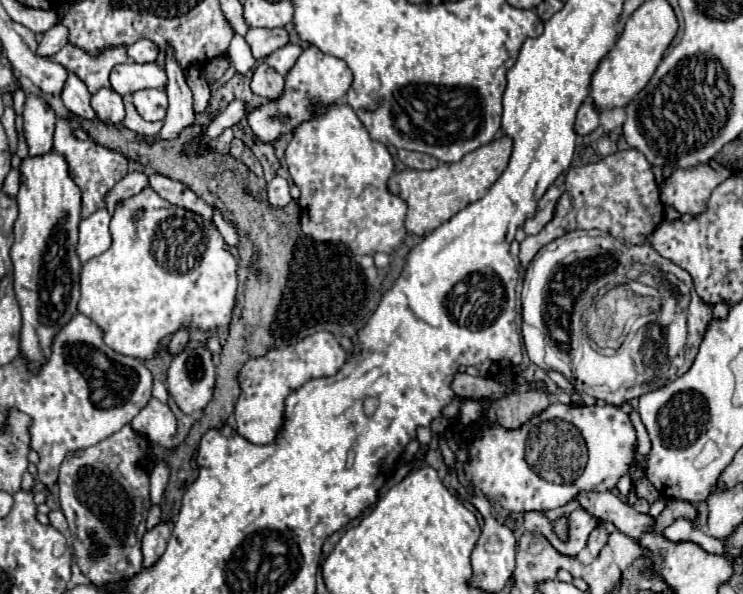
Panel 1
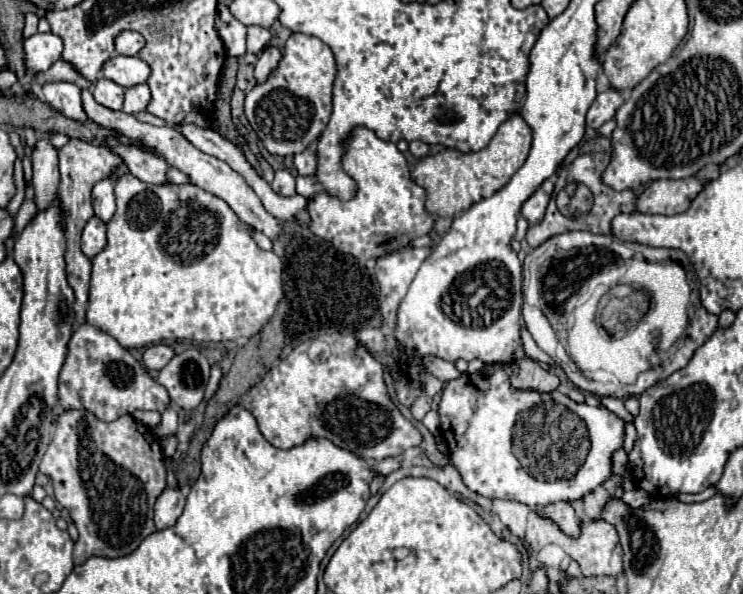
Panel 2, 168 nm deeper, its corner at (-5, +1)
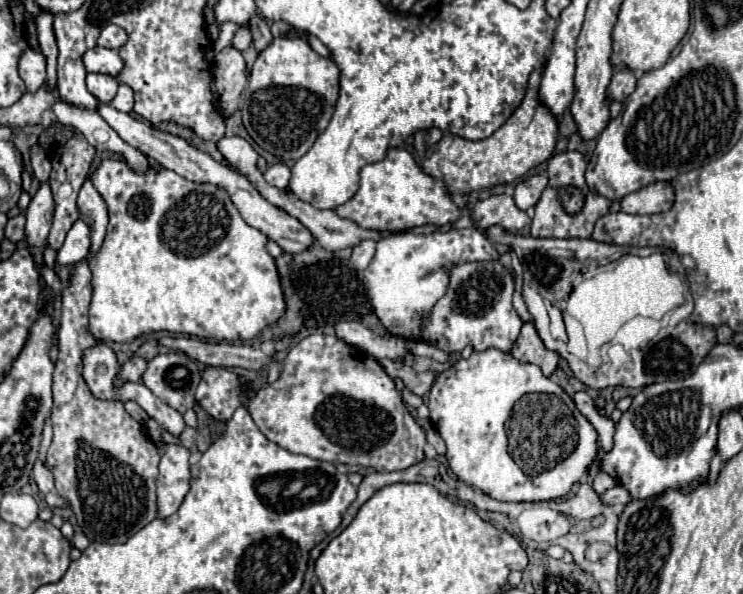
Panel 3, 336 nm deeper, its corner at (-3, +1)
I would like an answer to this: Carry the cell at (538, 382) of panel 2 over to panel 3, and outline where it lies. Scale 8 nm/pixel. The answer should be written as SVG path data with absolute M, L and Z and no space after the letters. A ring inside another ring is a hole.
M531 321L523 325L523 329L519 333L519 339L515 341L515 345L511 349L511 355L521 363L539 365L545 377L553 375L553 371L557 369L557 361L559 361L557 353L545 349L545 345L539 339L539 335L537 335Z

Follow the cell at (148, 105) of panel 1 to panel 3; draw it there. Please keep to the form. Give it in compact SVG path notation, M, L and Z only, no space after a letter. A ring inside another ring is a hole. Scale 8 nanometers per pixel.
M119 85L119 91L117 91L115 99L109 105L115 107L117 111L129 113L133 109L133 89L129 85Z

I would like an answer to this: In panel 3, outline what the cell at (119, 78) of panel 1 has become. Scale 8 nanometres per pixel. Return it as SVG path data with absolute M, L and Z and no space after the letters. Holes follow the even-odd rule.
M99 45L83 55L83 63L89 73L105 73L111 77L117 77L125 67L125 61L115 49L105 49Z

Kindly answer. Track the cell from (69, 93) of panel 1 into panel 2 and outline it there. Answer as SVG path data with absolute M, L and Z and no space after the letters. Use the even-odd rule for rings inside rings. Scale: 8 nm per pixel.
M83 89L83 107L85 107L89 119L95 121L97 125L101 125L101 127L105 127L105 129L111 129L111 131L115 131L117 135L123 135L123 137L127 137L127 139L131 139L131 141L141 143L145 149L149 149L149 151L153 151L155 155L159 155L161 159L165 159L165 163L167 163L169 167L175 167L175 169L183 171L183 173L191 179L193 185L197 185L197 187L209 191L209 193L221 197L221 199L237 213L237 217L239 217L241 221L245 221L245 223L249 223L253 229L265 233L271 241L275 241L275 239L281 235L281 229L283 229L283 227L281 227L281 221L275 219L271 213L265 211L265 207L261 205L259 197L257 197L255 191L245 183L245 179L243 179L237 171L233 171L225 161L221 161L221 159L217 159L217 157L209 157L207 153L201 153L197 147L193 147L193 145L191 145L181 133L177 133L173 127L169 127L169 125L165 125L165 127L155 127L155 125L137 121L135 115L127 115L127 113L123 113L123 111L107 109L107 107L99 105L99 103L93 99L93 95L91 95L89 89Z

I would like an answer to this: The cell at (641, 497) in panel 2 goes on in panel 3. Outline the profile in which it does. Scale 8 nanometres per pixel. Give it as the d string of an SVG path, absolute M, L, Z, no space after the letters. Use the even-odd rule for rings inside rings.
M617 485L617 487L609 489L609 491L605 491L605 493L601 495L601 499L603 499L603 503L607 503L607 505L615 505L615 503L627 505L627 503L631 501L631 495L629 495L627 489L623 489L621 485Z

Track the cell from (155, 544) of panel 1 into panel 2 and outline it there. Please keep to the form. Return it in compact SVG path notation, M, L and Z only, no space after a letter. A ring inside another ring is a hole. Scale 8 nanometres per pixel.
M165 487L155 503L155 527L159 531L173 527L177 523L177 519L181 517L183 507L185 507L183 491L173 489L173 487Z

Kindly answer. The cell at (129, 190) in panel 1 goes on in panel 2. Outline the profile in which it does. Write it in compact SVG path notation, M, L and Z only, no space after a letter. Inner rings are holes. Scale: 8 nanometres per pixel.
M105 179L93 185L93 209L95 215L107 223L115 213L115 195L113 195L113 181Z

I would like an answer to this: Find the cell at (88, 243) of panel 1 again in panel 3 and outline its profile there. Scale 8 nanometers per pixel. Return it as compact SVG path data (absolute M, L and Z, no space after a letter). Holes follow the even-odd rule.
M79 219L67 233L63 249L59 249L57 253L57 261L61 265L71 265L75 261L85 259L89 255L89 249L91 249L91 229L87 227L85 221Z

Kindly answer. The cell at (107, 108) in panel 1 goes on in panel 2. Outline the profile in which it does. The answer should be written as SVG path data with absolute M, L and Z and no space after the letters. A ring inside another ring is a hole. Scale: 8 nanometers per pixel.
M99 77L91 91L93 91L93 97L97 103L101 103L109 109L115 109L115 111L119 111L123 107L125 89L121 89L121 85L117 85L105 77Z

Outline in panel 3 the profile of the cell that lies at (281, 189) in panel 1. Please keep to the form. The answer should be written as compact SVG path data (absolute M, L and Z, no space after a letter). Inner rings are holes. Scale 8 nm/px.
M277 163L277 165L271 165L269 171L263 175L265 181L273 187L279 187L279 189L285 189L287 183L289 183L289 177L291 177L291 171L285 163Z

